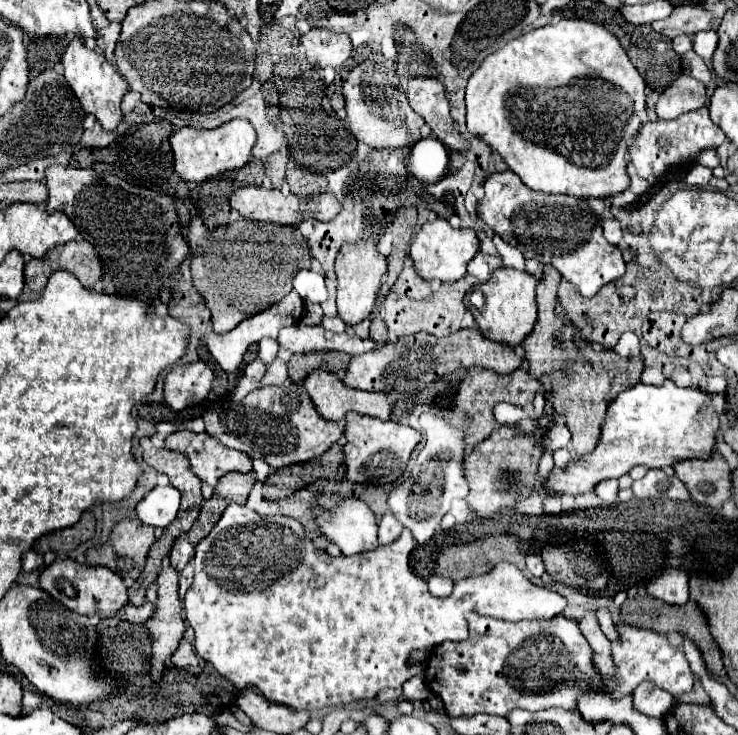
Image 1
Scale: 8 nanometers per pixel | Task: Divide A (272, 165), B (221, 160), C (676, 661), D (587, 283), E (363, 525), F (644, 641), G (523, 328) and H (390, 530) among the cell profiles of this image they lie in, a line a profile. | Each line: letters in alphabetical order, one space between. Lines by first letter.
A
B
C F
D
E
G
H

